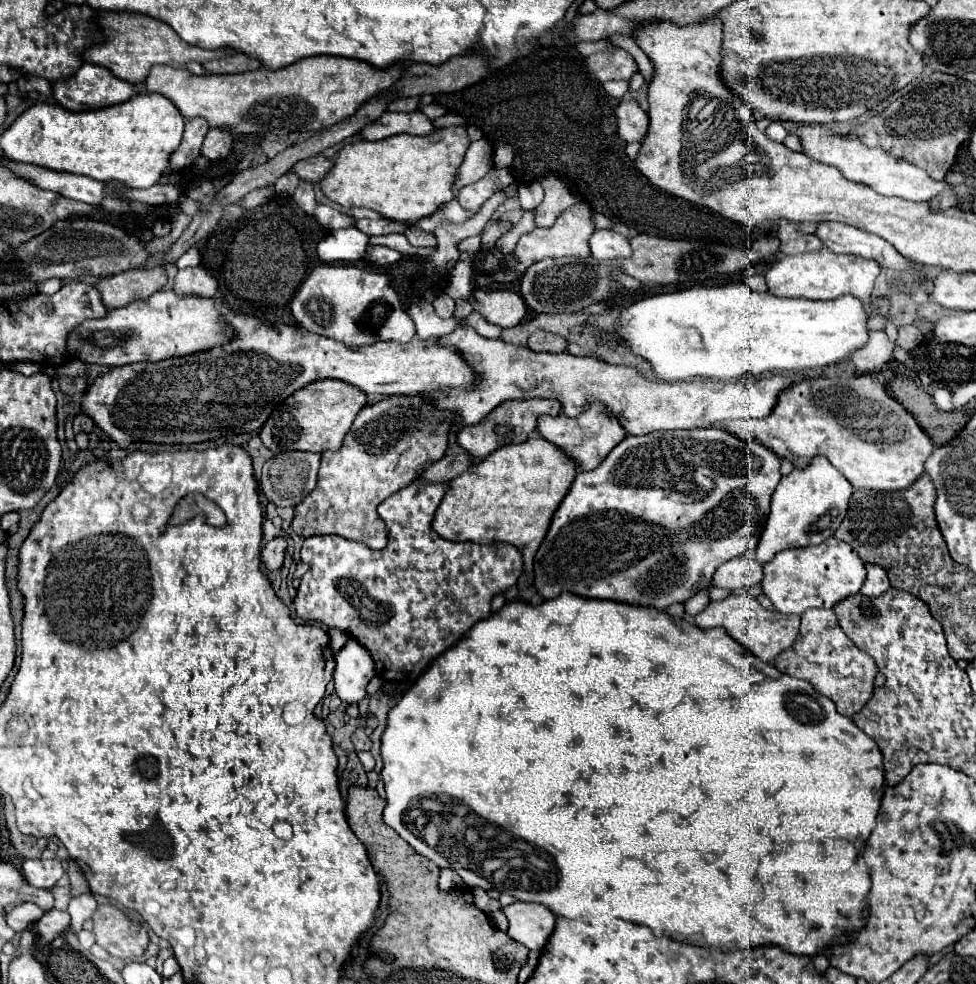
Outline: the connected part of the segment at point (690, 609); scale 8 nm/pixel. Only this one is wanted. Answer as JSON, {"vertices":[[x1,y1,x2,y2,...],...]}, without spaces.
{"vertices":[[707,589,699,591,697,595,693,595,687,603,685,603,685,615,697,615,701,613,709,603,709,597,707,597]]}

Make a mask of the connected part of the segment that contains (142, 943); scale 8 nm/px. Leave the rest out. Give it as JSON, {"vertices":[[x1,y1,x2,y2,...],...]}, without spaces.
{"vertices":[[99,905,91,919,97,945,101,945,109,955,133,959,145,953,149,945,147,931,129,921,115,905]]}

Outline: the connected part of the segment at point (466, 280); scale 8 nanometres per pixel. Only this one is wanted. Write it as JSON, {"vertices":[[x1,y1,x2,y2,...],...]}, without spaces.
{"vertices":[[461,253,459,260,449,274,444,293,454,300,467,299,472,292,470,279,473,274,473,257,472,253]]}

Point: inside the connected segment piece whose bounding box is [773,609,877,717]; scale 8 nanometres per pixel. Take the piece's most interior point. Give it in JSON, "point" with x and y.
{"point":[823,655]}

